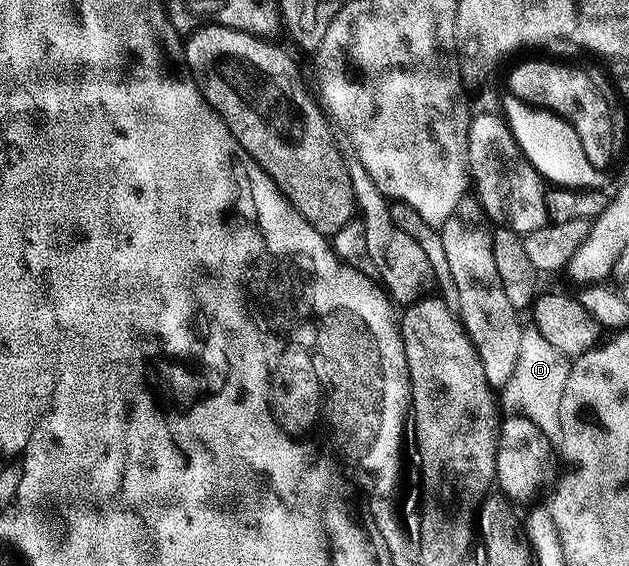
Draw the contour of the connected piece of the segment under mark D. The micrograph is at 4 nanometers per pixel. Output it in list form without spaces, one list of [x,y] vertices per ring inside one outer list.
[[[526,327],[520,336],[519,352],[511,378],[499,390],[499,406],[502,413],[527,418],[529,422],[533,422],[547,438],[550,449],[555,452],[560,451],[564,443],[564,433],[558,422],[556,399],[565,384],[569,366],[568,357],[546,342],[536,328]]]

